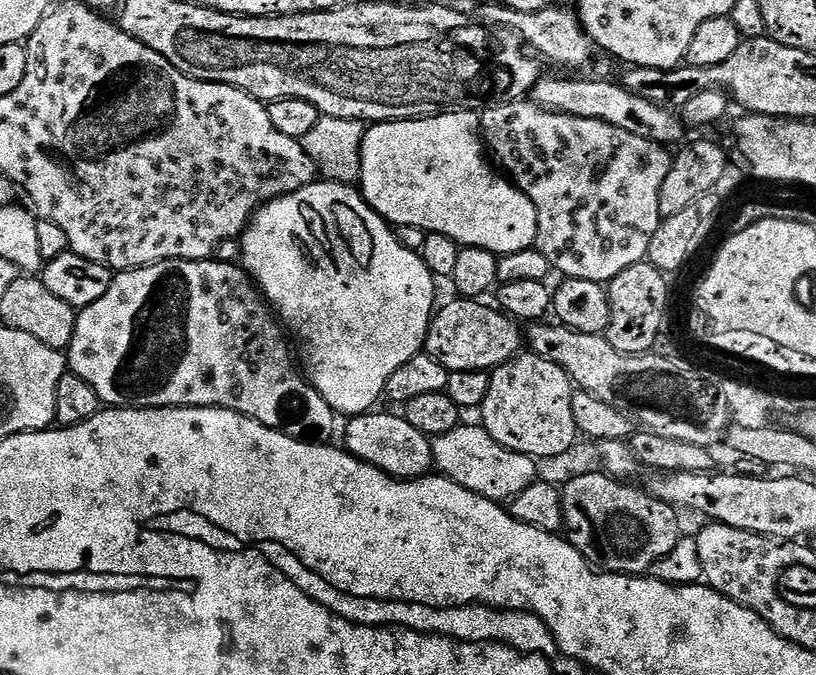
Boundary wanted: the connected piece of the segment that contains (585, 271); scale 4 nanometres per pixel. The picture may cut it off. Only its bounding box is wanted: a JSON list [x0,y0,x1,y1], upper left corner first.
[480,98,673,285]

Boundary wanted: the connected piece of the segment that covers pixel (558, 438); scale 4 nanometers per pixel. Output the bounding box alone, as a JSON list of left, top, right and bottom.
[478,354,578,461]

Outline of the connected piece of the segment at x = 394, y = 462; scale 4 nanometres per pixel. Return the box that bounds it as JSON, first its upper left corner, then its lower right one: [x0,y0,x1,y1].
[342,411,433,480]

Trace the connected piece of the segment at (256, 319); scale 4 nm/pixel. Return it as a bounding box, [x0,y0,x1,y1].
[66,258,338,444]

